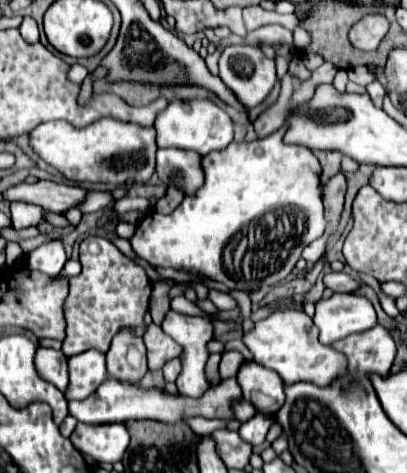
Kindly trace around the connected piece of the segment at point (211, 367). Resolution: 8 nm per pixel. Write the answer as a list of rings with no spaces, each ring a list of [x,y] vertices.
[[[211,353],[205,367],[207,379],[208,381],[211,381],[213,385],[221,381],[221,377],[219,377],[219,359],[221,359],[219,353]]]

